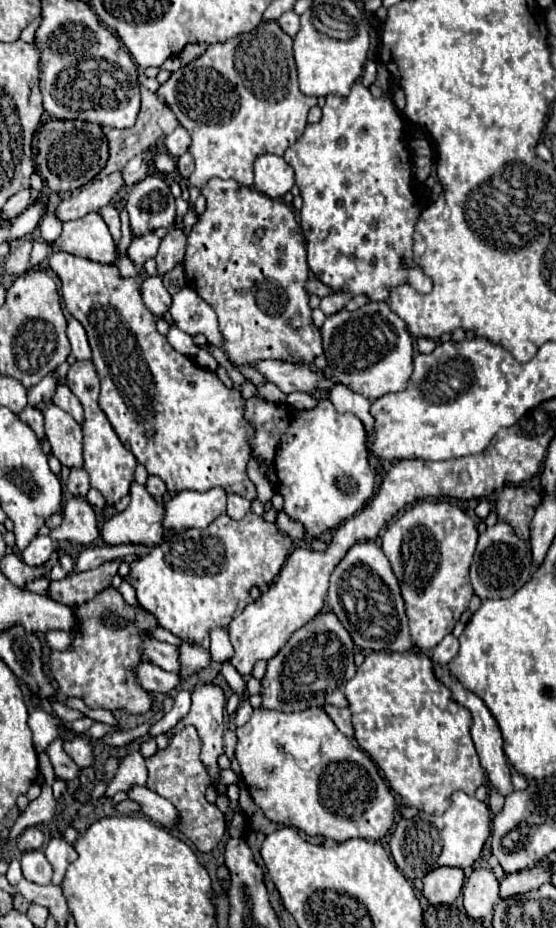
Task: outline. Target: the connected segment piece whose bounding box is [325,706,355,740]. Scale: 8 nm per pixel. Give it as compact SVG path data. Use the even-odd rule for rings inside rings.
M325 706L325 712L329 714L329 718L335 722L335 726L347 736L347 738L355 738L355 730L351 724L351 710L349 708L335 708L335 706Z

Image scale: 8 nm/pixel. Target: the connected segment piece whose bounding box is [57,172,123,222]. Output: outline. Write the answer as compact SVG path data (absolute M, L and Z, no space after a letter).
M113 172L101 180L93 180L87 188L81 188L79 194L67 196L57 206L57 216L67 220L83 218L89 212L97 212L99 208L107 206L115 194L123 188L123 172Z

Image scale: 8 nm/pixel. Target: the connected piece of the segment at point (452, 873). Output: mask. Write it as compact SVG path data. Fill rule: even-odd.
M437 868L423 878L423 896L433 904L453 904L461 894L463 870L461 868Z

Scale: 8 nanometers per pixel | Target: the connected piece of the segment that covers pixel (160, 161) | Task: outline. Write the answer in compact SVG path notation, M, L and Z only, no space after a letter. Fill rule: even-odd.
M159 154L155 156L155 166L159 172L173 172L177 166L175 166L175 160L169 156L169 154Z

